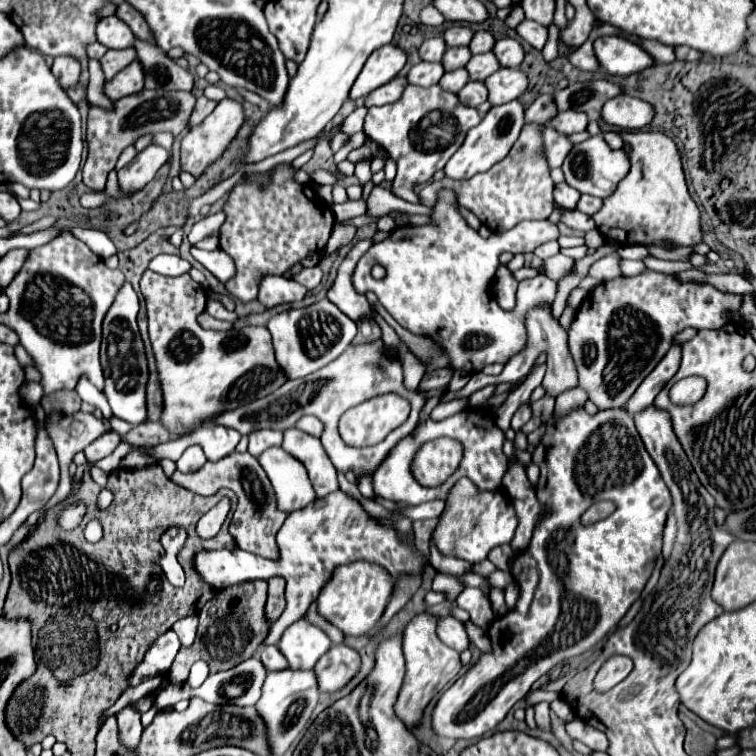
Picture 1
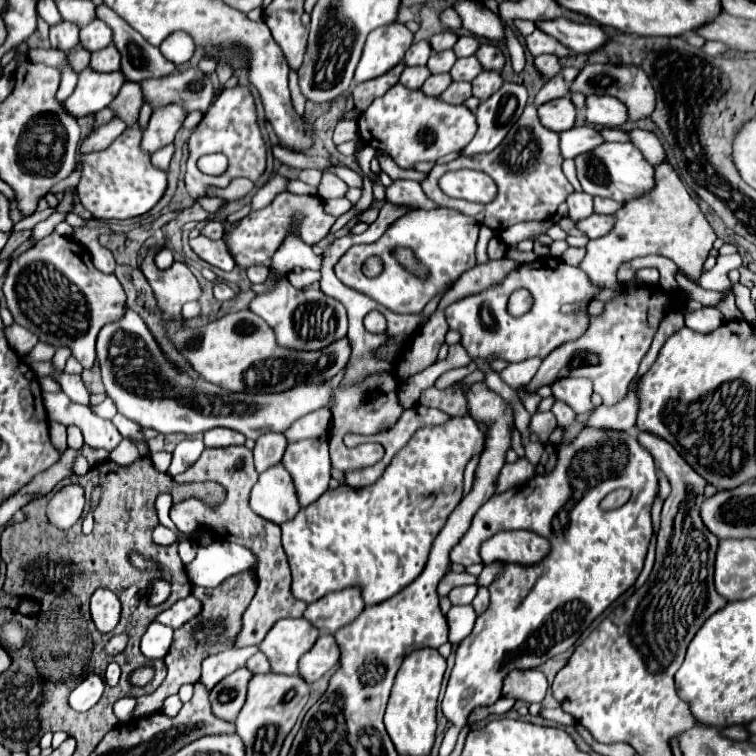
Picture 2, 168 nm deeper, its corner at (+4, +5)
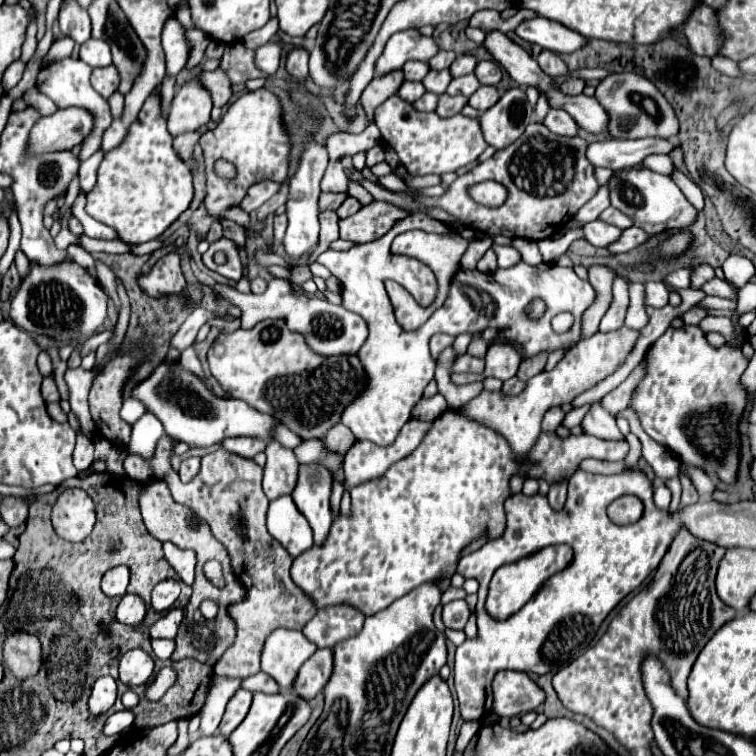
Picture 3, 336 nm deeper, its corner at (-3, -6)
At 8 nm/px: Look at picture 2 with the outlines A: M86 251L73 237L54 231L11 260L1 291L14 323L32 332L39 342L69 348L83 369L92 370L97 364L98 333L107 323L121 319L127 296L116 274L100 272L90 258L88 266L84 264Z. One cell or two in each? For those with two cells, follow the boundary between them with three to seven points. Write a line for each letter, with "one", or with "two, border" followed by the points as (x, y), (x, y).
A: one

